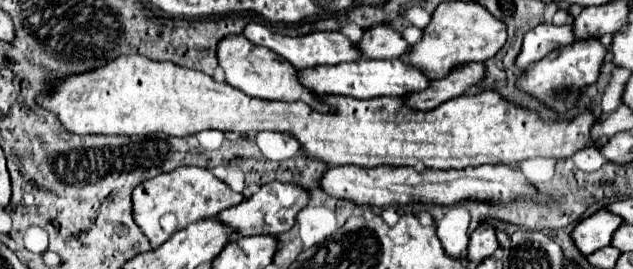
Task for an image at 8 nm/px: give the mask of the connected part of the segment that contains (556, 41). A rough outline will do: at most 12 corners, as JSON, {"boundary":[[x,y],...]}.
{"boundary":[[538,24],[524,34],[518,68],[572,44],[572,26]]}

